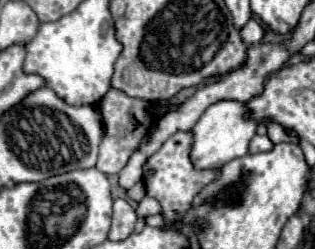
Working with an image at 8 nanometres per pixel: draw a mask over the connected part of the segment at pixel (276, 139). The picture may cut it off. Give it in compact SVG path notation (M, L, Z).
M266 121L264 125L268 129L268 137L270 137L272 143L280 143L280 141L292 141L292 143L296 143L296 139L290 137L290 135L286 135L284 129L282 129L282 125L276 125L276 121Z

